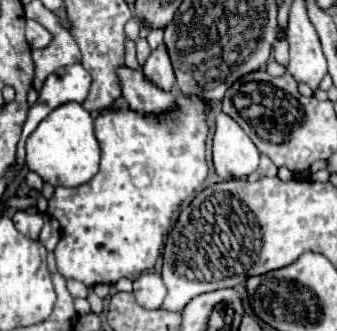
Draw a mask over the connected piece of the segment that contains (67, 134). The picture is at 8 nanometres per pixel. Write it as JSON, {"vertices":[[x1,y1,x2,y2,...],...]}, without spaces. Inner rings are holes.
{"vertices":[[66,102,50,112,26,140,26,166,52,186,86,184,100,164,100,144,94,136,94,118,78,102]]}

